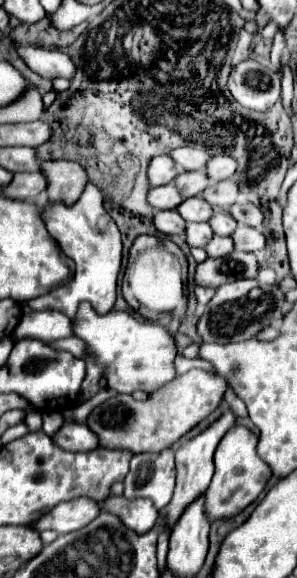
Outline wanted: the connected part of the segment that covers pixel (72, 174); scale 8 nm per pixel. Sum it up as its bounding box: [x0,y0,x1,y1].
[42,160,88,206]

